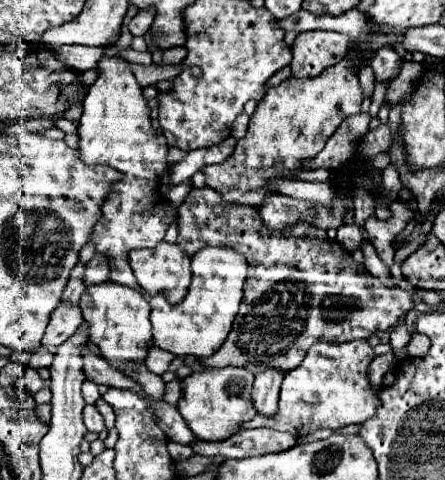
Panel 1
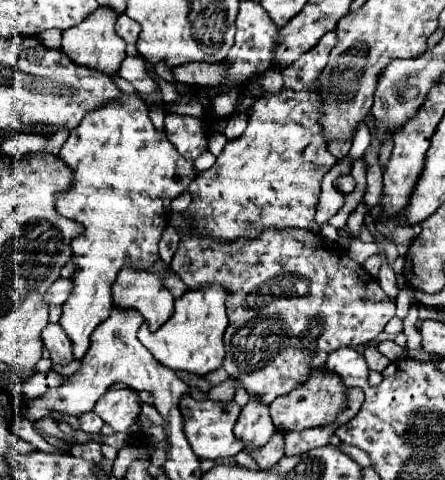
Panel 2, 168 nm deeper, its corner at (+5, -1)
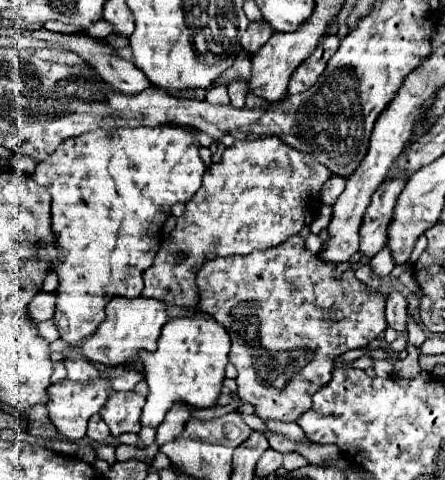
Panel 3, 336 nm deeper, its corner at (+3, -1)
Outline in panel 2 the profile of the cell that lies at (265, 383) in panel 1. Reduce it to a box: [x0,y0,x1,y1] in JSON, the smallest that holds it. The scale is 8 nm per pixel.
[235,400,275,446]

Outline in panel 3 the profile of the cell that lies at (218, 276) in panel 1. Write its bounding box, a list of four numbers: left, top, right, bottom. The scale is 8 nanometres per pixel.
[139,312,229,428]

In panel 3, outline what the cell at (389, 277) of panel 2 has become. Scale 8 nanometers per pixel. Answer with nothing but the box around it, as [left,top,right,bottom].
[385,292,407,336]

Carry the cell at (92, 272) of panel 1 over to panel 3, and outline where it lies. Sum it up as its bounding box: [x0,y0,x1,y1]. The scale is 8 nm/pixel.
[29,292,55,324]

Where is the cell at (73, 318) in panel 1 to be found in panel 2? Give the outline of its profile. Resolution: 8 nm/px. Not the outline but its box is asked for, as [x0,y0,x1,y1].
[41,324,71,364]

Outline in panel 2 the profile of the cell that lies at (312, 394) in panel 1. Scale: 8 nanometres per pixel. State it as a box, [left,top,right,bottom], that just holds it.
[271,366,347,432]

